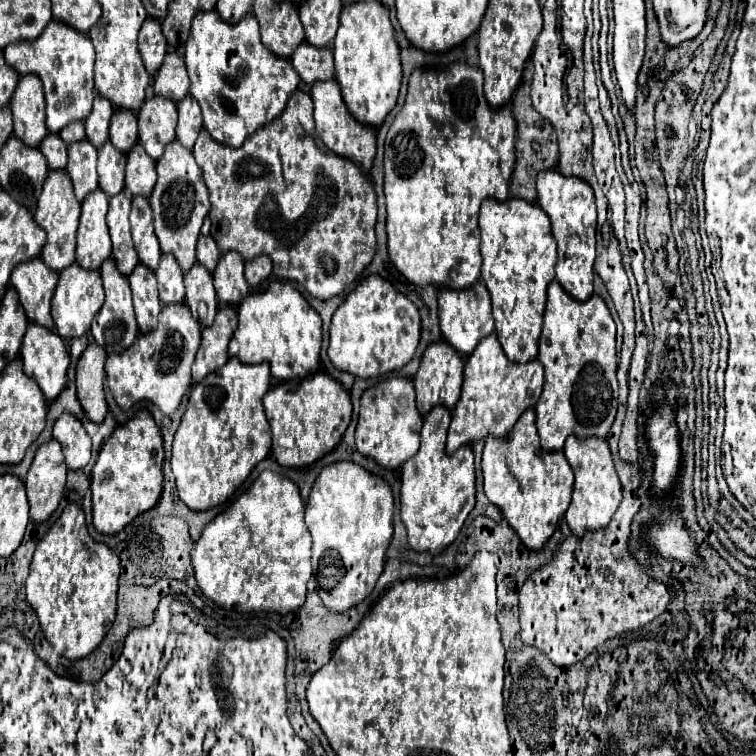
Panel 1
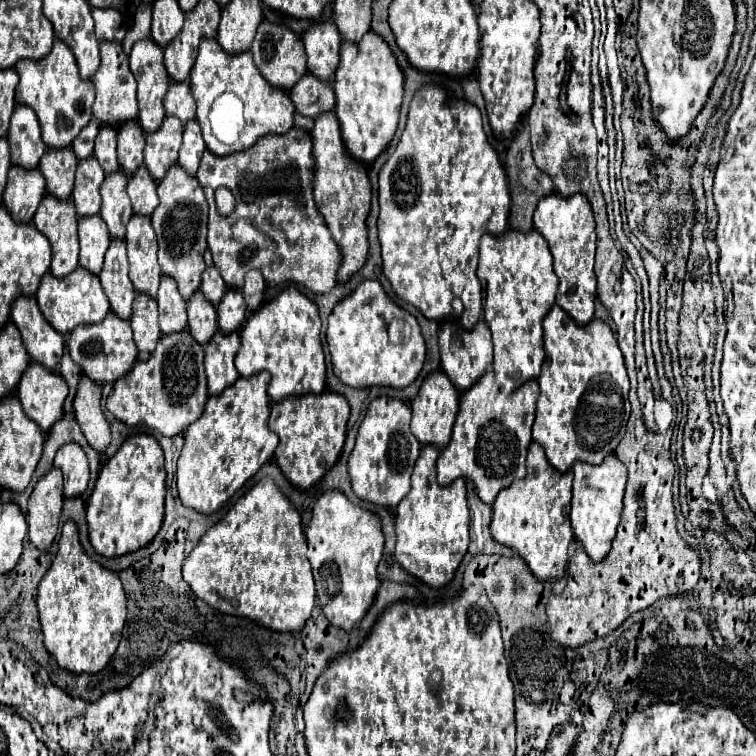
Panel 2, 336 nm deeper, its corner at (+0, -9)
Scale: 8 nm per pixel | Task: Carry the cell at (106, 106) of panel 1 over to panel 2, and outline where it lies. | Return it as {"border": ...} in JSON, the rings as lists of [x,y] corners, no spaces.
{"border":[[[100,126],[100,134],[96,136],[94,156],[106,174],[120,170],[120,164],[116,158],[116,128]]]}

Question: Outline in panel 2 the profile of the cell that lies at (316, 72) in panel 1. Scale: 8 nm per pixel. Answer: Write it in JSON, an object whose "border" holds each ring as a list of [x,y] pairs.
{"border":[[[304,74],[300,82],[290,90],[290,98],[296,110],[304,116],[316,118],[320,112],[328,112],[334,108],[334,90],[326,80],[318,80],[314,74]]]}

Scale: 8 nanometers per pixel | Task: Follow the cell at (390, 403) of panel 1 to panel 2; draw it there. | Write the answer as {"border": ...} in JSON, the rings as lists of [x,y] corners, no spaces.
{"border":[[[380,396],[368,406],[368,412],[358,428],[356,446],[348,460],[352,490],[358,498],[386,508],[396,508],[408,494],[412,468],[422,450],[422,444],[410,432],[410,416],[410,408],[402,400],[390,396]]]}

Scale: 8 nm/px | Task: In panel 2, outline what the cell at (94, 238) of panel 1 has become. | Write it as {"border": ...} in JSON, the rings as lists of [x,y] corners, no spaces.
{"border":[[[98,214],[80,218],[78,238],[80,238],[80,266],[92,274],[100,274],[104,254],[110,244],[110,234],[108,228],[104,226],[104,220]]]}

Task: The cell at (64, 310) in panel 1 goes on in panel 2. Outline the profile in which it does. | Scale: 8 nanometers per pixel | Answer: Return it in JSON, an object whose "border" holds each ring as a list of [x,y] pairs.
{"border":[[[76,268],[72,274],[66,278],[56,278],[50,272],[42,276],[40,288],[36,292],[38,306],[44,314],[44,318],[60,332],[60,334],[70,334],[78,324],[94,324],[102,322],[104,316],[110,312],[110,302],[106,298],[106,292],[102,290],[102,284],[98,276],[90,274],[84,268]]]}

